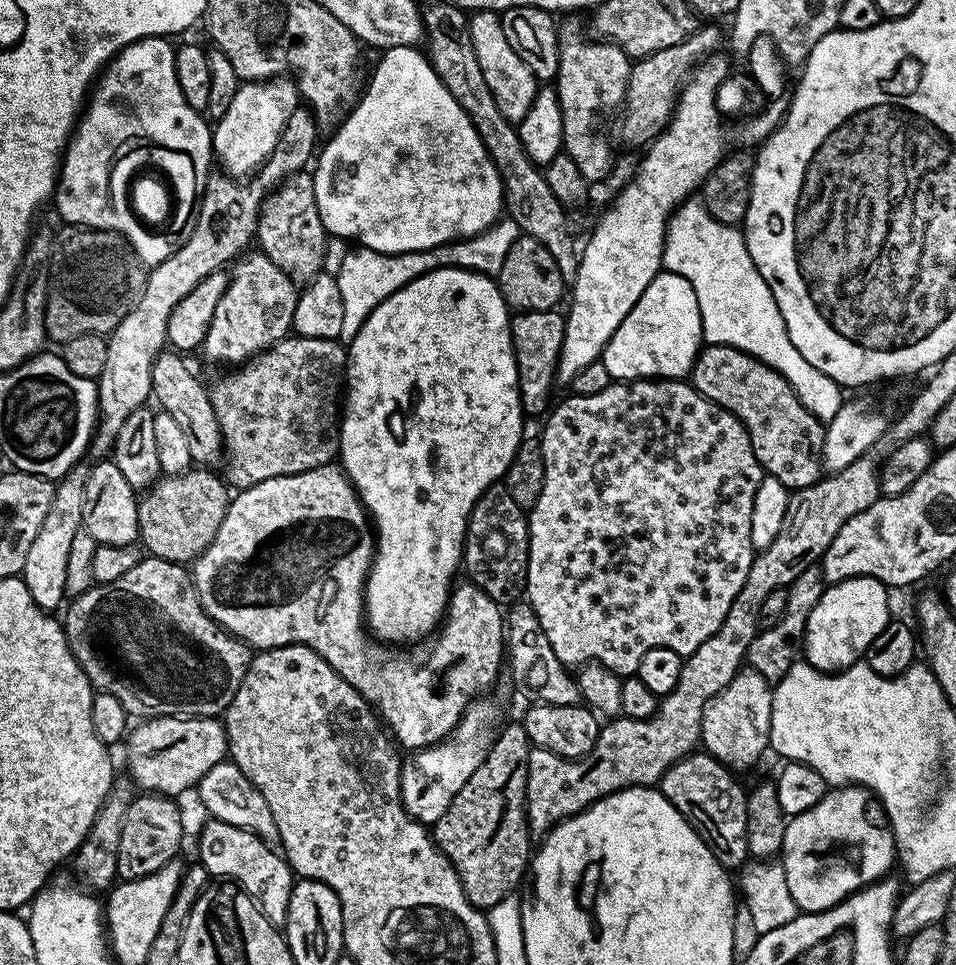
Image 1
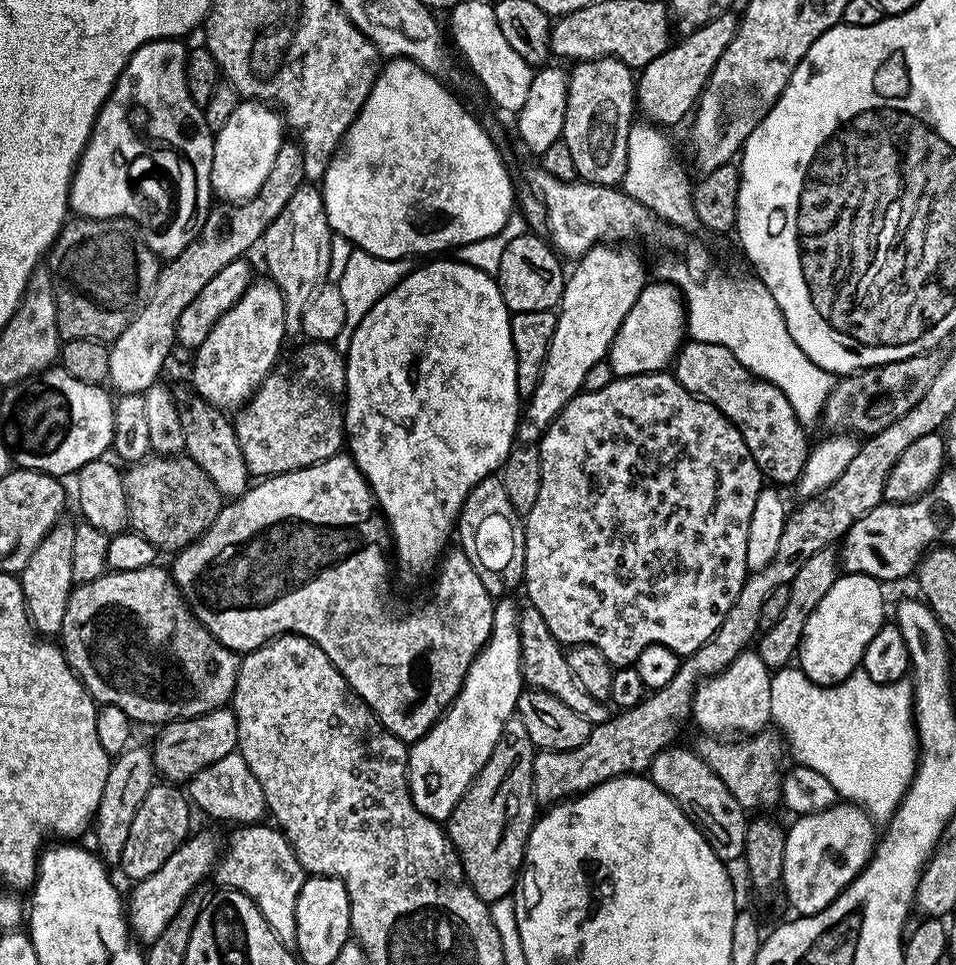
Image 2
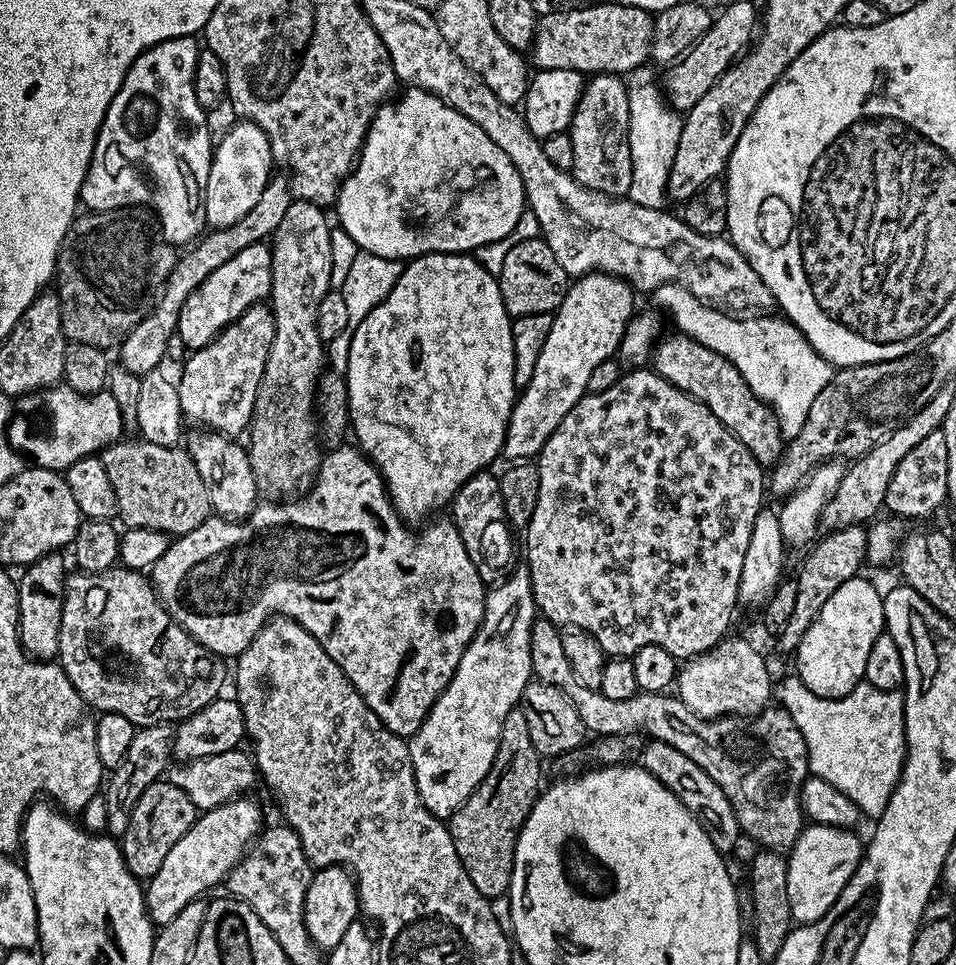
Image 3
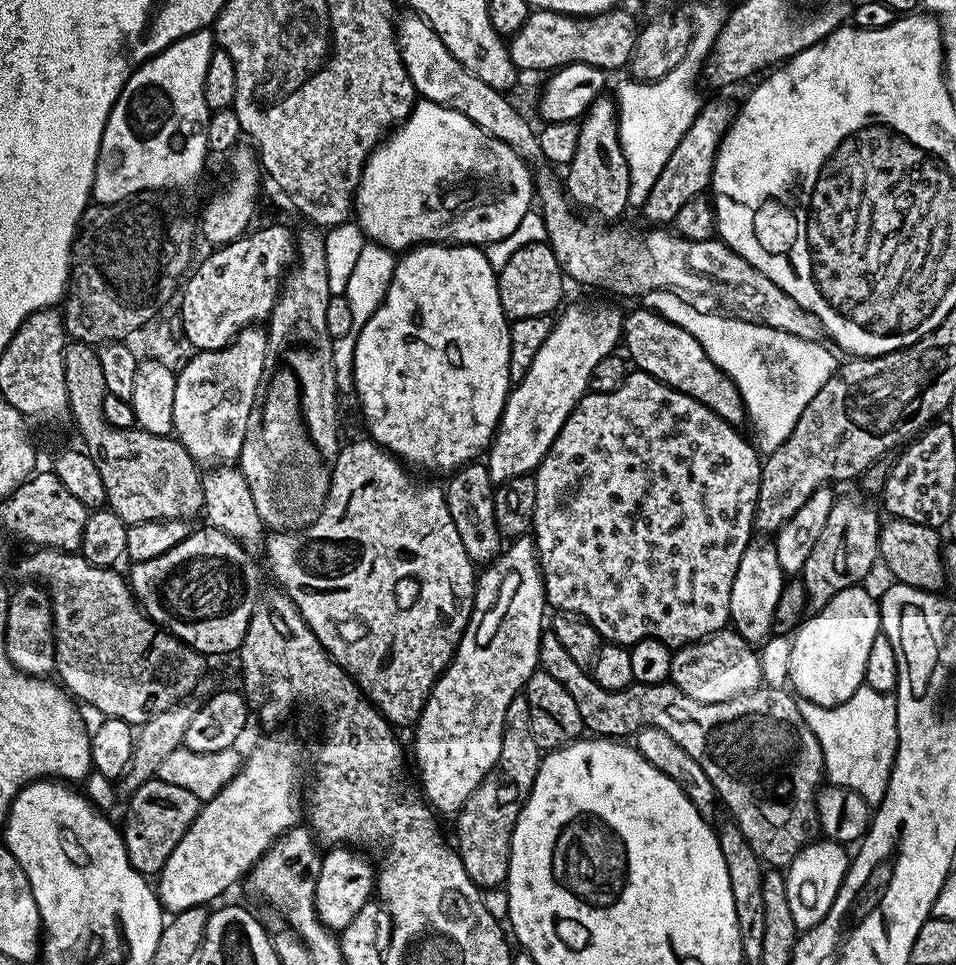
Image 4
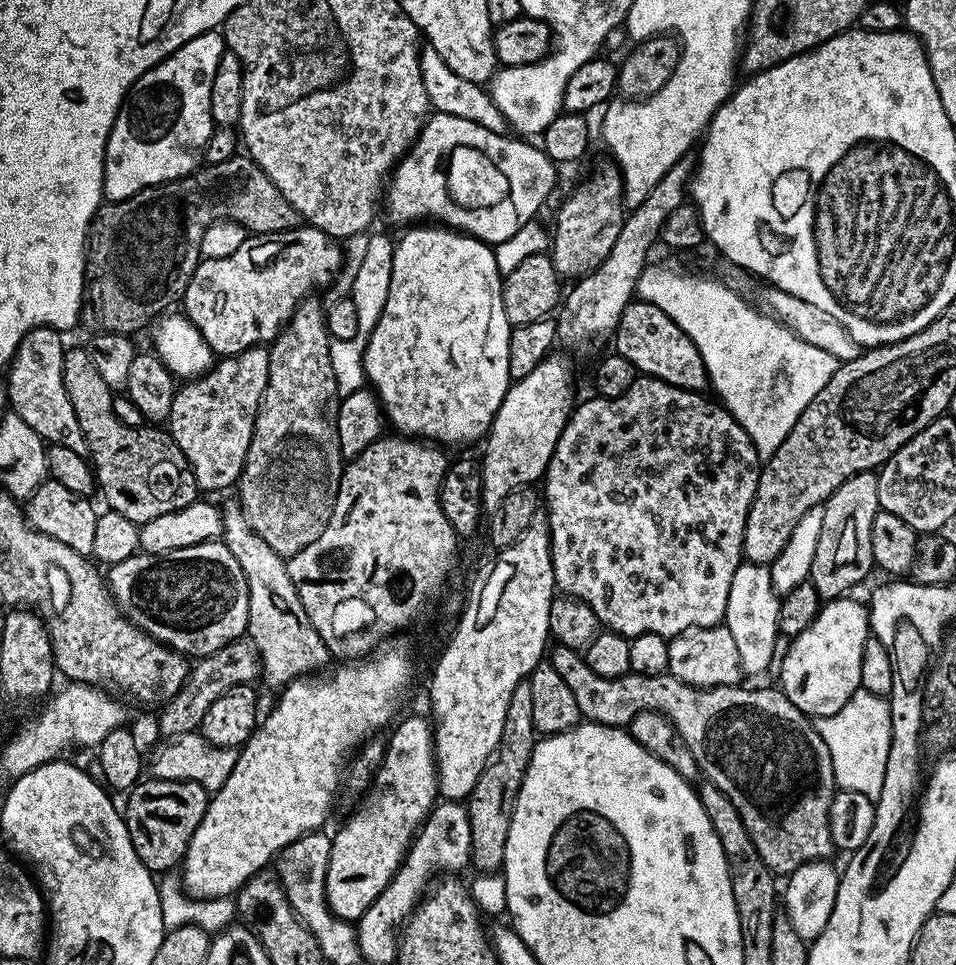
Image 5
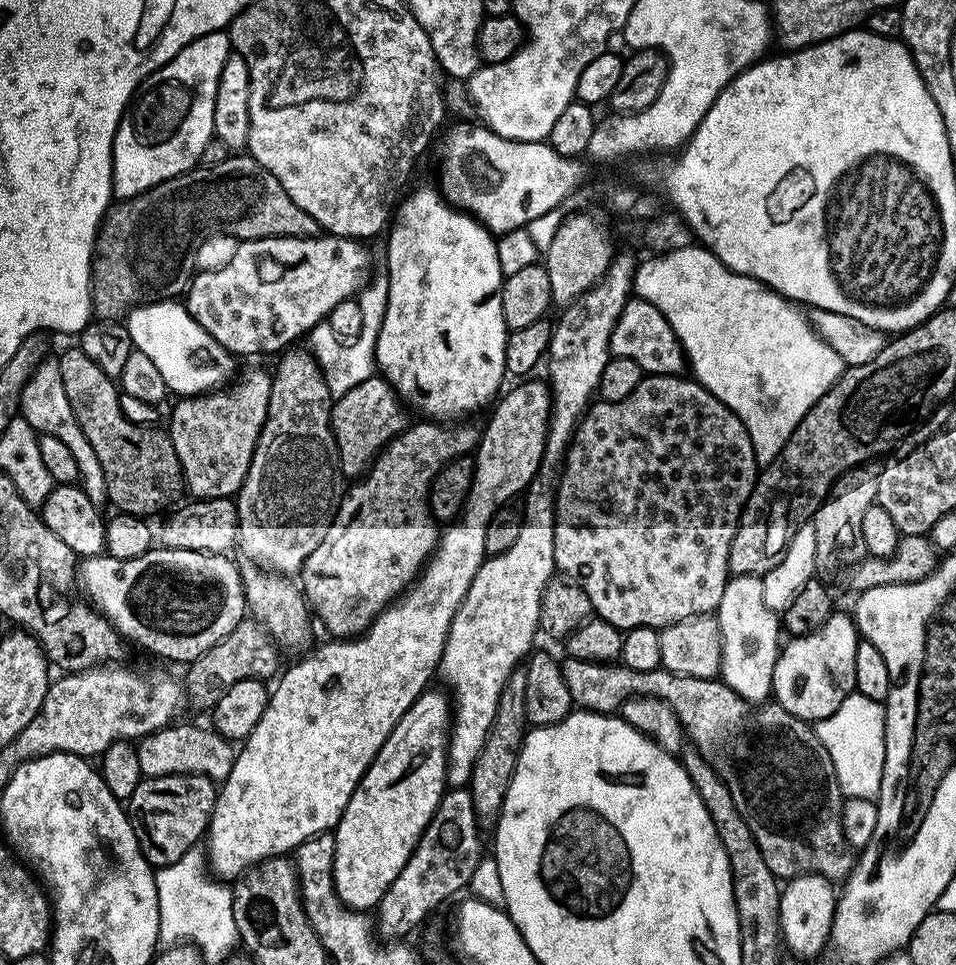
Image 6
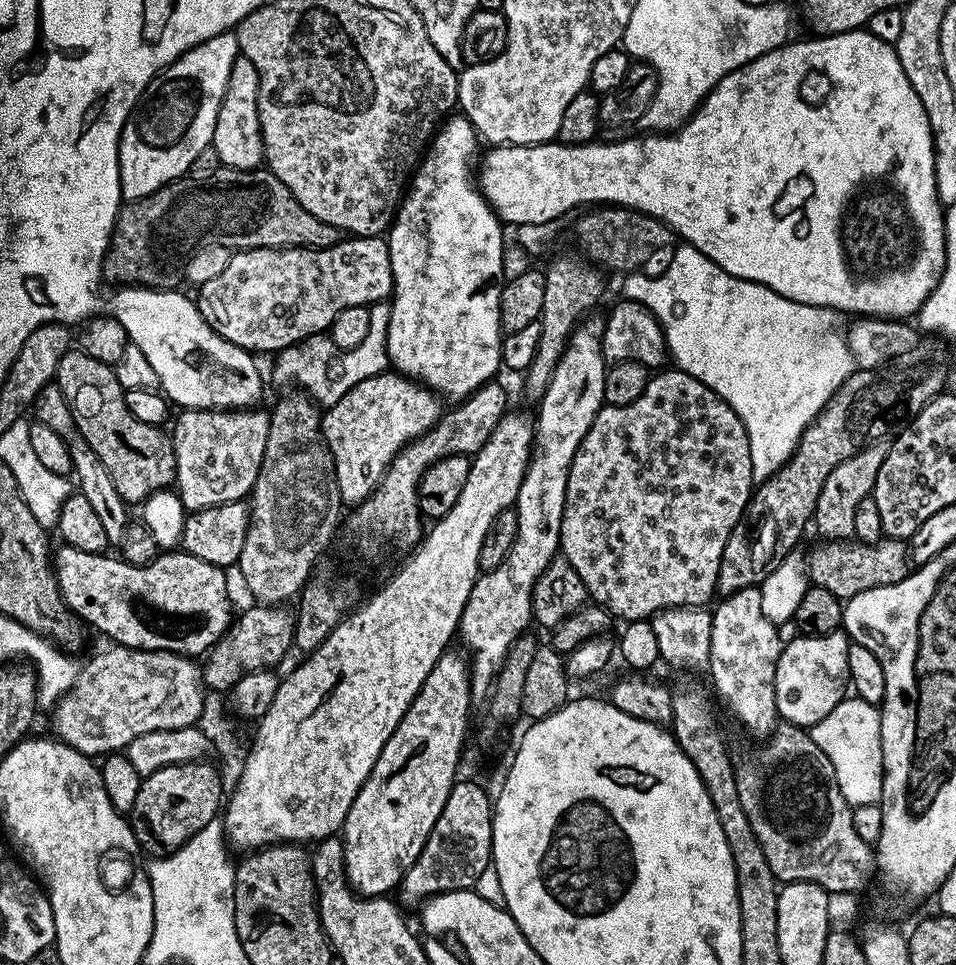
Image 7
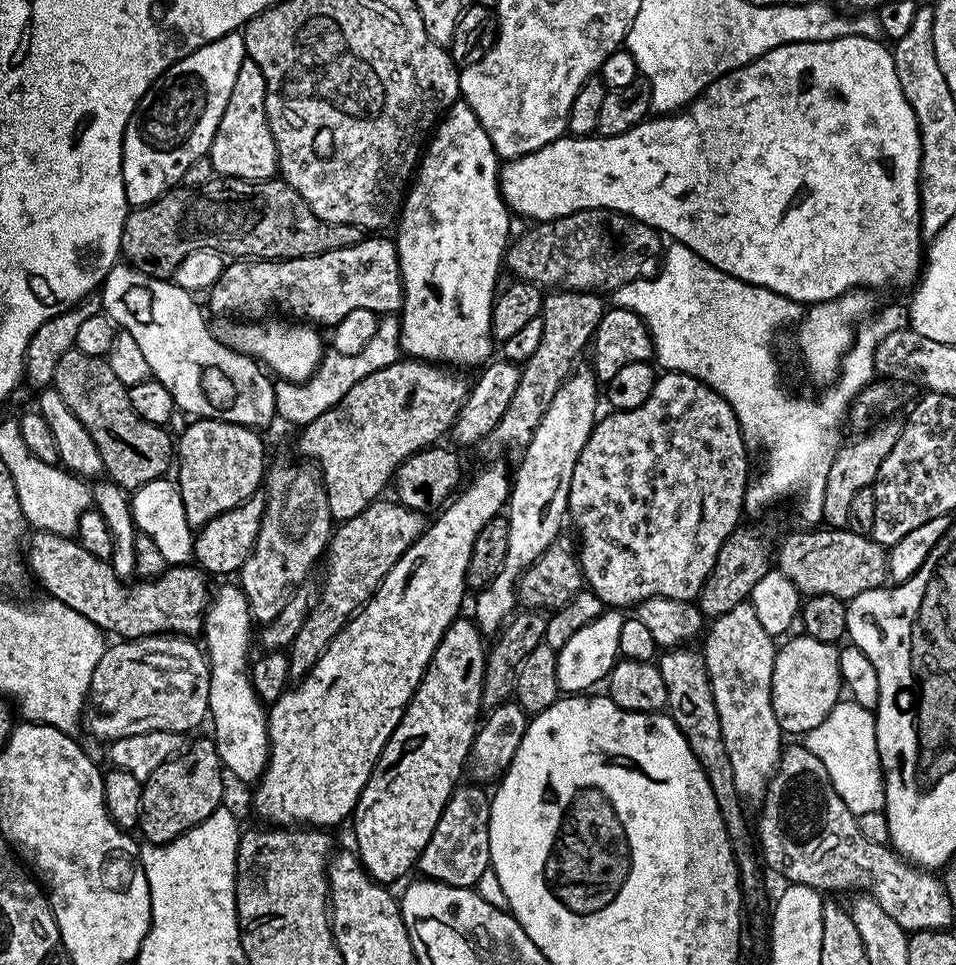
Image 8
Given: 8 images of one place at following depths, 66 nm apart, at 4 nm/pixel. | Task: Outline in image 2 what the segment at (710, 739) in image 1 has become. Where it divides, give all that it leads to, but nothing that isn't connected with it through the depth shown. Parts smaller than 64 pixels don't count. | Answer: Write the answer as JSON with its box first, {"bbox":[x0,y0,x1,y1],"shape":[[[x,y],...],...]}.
{"bbox":[691,650,772,738],"shape":[[[749,650],[747,652],[743,652],[741,656],[738,658],[734,658],[734,662],[730,662],[730,666],[726,666],[726,670],[722,670],[718,673],[717,676],[710,676],[708,679],[702,681],[700,684],[696,686],[696,693],[694,694],[694,698],[692,699],[692,714],[691,719],[693,721],[696,720],[696,724],[701,729],[699,730],[701,733],[714,736],[717,738],[724,738],[727,737],[729,734],[736,734],[732,732],[744,732],[740,733],[743,734],[745,737],[750,737],[754,735],[756,732],[765,731],[769,727],[771,718],[772,718],[772,711],[770,710],[770,682],[772,681],[772,672],[766,666],[766,662],[762,662],[762,658],[759,654],[754,650]]]}

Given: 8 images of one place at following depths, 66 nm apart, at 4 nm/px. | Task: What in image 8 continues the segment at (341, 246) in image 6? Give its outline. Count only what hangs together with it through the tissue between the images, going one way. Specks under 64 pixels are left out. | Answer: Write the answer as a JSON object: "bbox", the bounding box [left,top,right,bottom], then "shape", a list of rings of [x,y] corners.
{"bbox":[207,234,404,326],"shape":[[[384,234],[369,235],[362,242],[358,242],[354,246],[342,246],[342,250],[326,250],[326,254],[314,254],[313,256],[303,256],[302,258],[290,258],[289,260],[254,260],[251,258],[236,258],[231,262],[225,263],[222,274],[218,278],[218,282],[214,282],[214,286],[207,289],[208,304],[212,307],[212,312],[216,316],[228,316],[224,318],[234,318],[230,316],[252,316],[255,312],[264,312],[267,308],[272,308],[277,304],[280,308],[285,308],[292,316],[298,316],[301,321],[307,322],[312,326],[321,326],[320,324],[328,324],[334,326],[338,322],[342,322],[342,318],[346,318],[346,314],[350,314],[350,310],[374,310],[378,314],[396,314],[404,307],[404,287],[402,286],[402,278],[400,277],[400,263],[398,262],[398,254],[396,253],[396,241],[384,237]]]}

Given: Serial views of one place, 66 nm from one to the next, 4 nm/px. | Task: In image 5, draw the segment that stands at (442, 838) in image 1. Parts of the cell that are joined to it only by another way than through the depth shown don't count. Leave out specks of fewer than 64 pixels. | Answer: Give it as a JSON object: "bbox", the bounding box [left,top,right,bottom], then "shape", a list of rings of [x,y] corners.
{"bbox":[466,682,537,874],"shape":[[[521,682],[510,694],[510,706],[506,706],[500,744],[489,764],[482,770],[474,790],[466,798],[472,843],[471,867],[476,868],[477,873],[496,874],[503,869],[506,834],[510,834],[510,818],[516,805],[516,795],[522,786],[524,771],[528,768],[537,739],[530,686],[527,682]]]}

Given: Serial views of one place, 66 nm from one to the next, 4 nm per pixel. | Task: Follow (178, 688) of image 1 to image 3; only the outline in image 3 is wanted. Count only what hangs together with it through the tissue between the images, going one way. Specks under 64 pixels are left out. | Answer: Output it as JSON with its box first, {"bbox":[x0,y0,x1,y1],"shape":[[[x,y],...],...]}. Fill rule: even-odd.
{"bbox":[58,568,202,726],"shape":[[[114,568],[75,575],[67,577],[64,589],[58,663],[89,709],[100,714],[117,712],[137,726],[172,720],[183,722],[202,710],[200,688],[188,688],[188,692],[180,692],[180,696],[164,696],[164,692],[144,676],[144,668],[140,668],[136,655],[123,651],[127,644],[132,644],[136,632],[124,628],[124,604],[112,600],[112,596],[116,596],[112,585]],[[116,624],[120,624],[120,628],[116,628]]]}

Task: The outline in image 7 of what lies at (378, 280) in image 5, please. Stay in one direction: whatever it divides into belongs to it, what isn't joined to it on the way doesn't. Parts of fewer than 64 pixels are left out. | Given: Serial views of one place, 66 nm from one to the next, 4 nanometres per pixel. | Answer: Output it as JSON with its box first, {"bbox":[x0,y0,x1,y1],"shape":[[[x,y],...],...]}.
{"bbox":[272,302,391,406],"shape":[[[381,302],[370,307],[370,330],[358,346],[342,350],[332,340],[331,335],[308,336],[298,344],[283,348],[275,357],[276,369],[272,376],[280,384],[297,384],[317,405],[327,406],[338,402],[346,390],[354,390],[358,382],[374,378],[380,372],[389,371],[386,334],[390,326],[391,303]]]}

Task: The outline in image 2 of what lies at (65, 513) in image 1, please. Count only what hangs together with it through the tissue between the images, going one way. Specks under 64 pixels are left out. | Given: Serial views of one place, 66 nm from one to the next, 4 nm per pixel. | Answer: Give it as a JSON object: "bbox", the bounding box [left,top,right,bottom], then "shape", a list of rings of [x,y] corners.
{"bbox":[18,522,76,638],"shape":[[[57,522],[52,529],[38,542],[38,550],[30,554],[30,562],[18,573],[22,586],[24,605],[28,611],[28,619],[33,628],[44,638],[59,637],[62,622],[66,618],[66,606],[74,587],[72,573],[72,548],[74,547],[74,530],[76,524]]]}

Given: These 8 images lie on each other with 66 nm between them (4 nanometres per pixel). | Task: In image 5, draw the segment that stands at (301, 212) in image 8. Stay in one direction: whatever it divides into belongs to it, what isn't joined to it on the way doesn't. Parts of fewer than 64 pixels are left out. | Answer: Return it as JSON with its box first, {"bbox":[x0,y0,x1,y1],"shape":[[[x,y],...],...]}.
{"bbox":[80,154,302,336],"shape":[[[247,154],[234,155],[226,162],[204,164],[189,172],[186,176],[179,176],[176,180],[168,181],[167,184],[155,184],[153,188],[143,188],[142,191],[134,194],[128,200],[112,200],[111,202],[101,203],[100,209],[92,215],[92,221],[88,227],[84,303],[80,309],[82,324],[85,324],[88,328],[92,328],[91,331],[93,333],[113,332],[114,334],[122,334],[123,336],[136,334],[139,328],[146,327],[148,323],[151,325],[165,311],[163,308],[167,304],[172,304],[175,300],[177,303],[183,297],[186,286],[202,259],[200,255],[202,234],[206,234],[206,230],[215,220],[235,220],[237,224],[241,224],[245,230],[252,234],[258,232],[285,232],[291,228],[301,227],[302,224],[300,215],[294,210],[294,206],[290,206],[290,202],[286,202],[286,198],[282,198],[282,190],[278,190],[278,186],[274,186],[274,182],[270,182],[270,178],[266,178],[263,170]]]}

